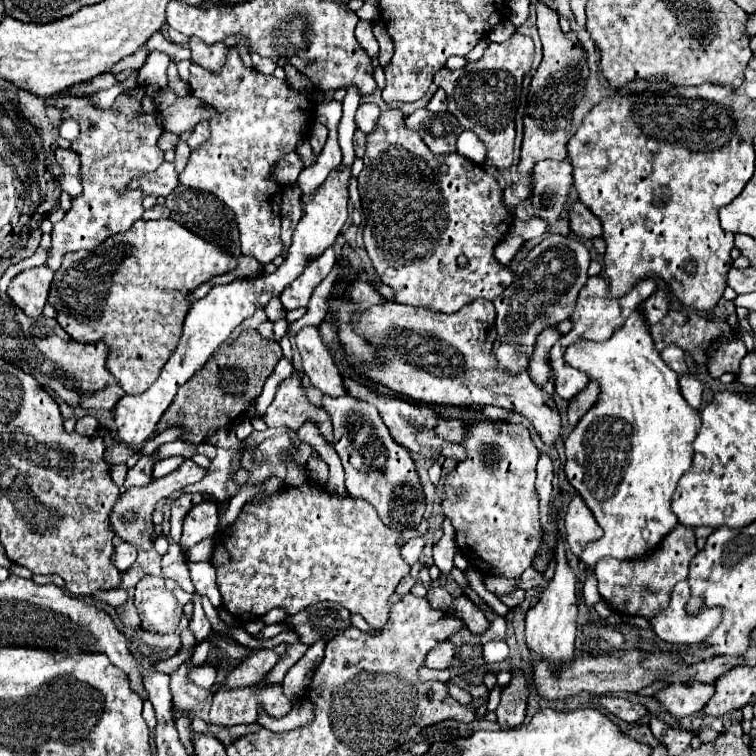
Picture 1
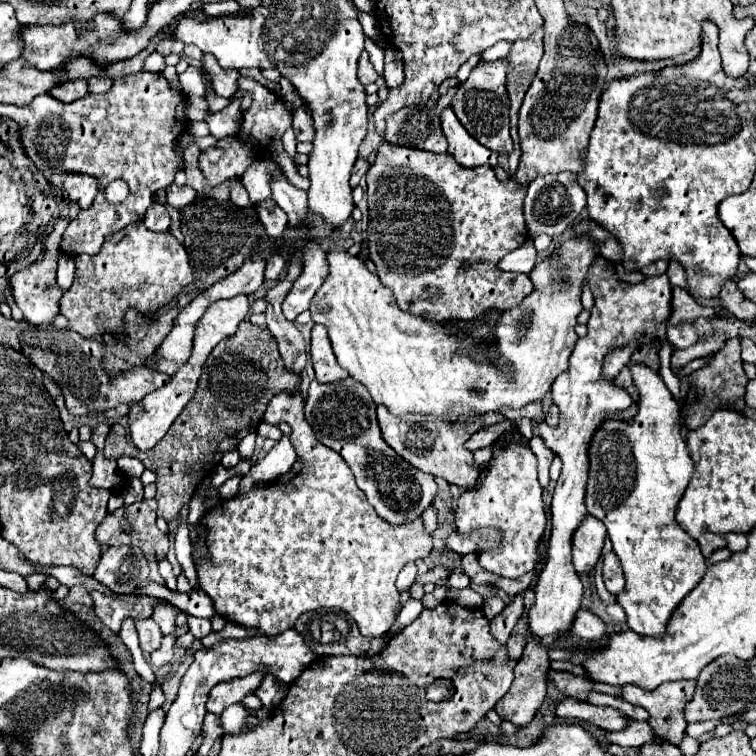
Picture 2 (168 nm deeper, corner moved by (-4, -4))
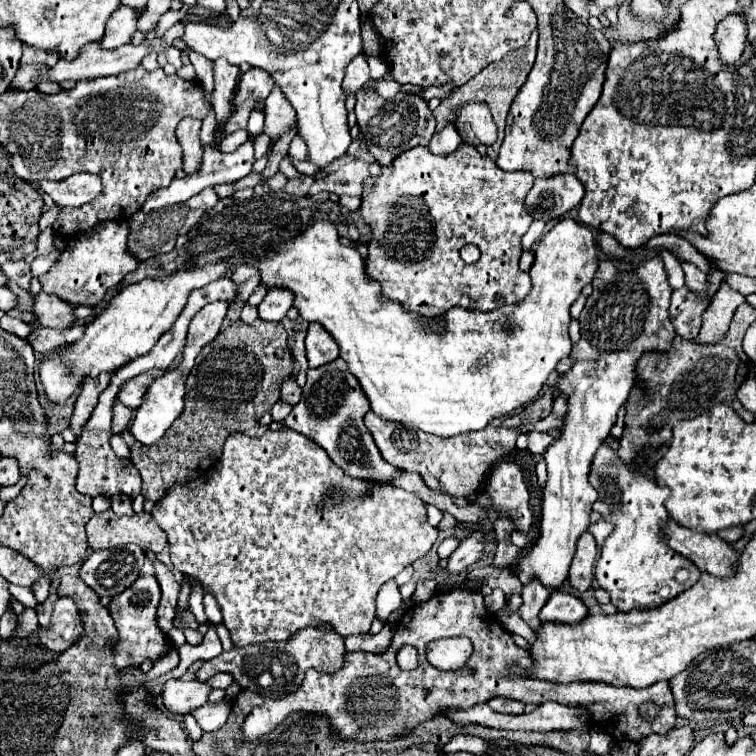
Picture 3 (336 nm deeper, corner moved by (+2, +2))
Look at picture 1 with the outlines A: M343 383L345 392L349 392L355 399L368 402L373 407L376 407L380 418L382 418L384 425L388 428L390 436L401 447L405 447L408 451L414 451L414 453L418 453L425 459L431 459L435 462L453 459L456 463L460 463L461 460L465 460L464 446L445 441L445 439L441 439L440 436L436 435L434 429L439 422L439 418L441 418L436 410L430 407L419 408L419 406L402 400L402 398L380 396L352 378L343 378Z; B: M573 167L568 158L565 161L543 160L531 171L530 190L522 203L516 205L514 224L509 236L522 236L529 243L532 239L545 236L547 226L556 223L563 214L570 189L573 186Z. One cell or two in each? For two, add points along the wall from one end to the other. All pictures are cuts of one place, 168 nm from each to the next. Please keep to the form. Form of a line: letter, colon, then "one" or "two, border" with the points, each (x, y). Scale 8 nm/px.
A: one
B: two, border (515, 218), (521, 220), (528, 220), (533, 217), (541, 218), (547, 225)

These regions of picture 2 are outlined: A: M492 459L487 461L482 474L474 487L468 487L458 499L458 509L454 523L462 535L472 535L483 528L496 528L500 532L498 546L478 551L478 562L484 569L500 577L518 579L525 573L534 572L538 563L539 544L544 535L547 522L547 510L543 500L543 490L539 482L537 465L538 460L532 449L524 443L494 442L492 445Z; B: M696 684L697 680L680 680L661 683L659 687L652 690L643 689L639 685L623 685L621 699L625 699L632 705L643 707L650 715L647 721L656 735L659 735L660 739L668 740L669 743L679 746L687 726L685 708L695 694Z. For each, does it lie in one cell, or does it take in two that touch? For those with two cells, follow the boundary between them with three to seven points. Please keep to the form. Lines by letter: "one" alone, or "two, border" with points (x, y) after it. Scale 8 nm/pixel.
A: one
B: one

